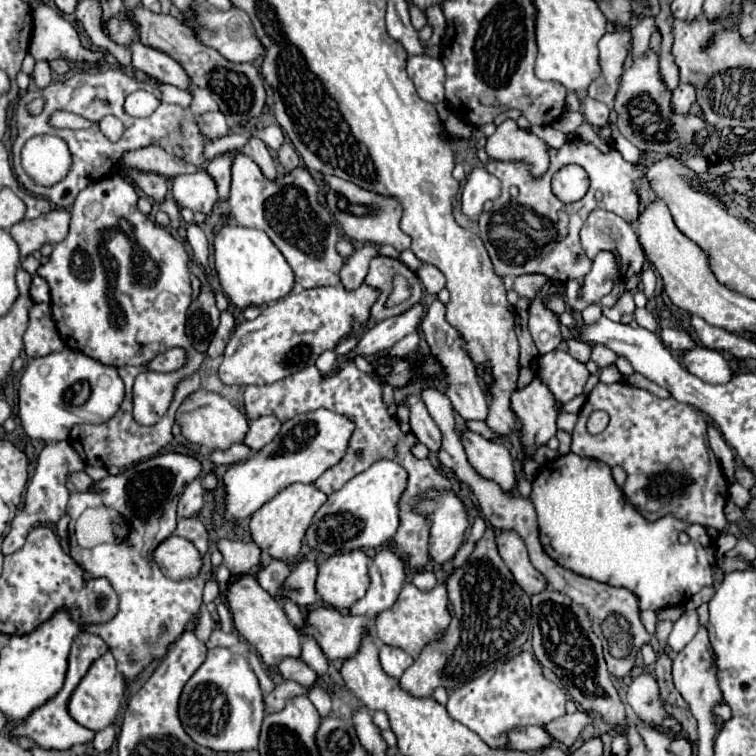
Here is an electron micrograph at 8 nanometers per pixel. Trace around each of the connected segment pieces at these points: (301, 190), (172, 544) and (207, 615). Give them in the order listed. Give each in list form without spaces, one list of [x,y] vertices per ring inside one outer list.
[[[244,153],[234,157],[232,165],[232,189],[230,189],[230,213],[242,227],[264,231],[272,243],[282,251],[290,267],[294,269],[296,283],[304,289],[338,285],[340,271],[346,259],[336,251],[338,225],[330,211],[318,201],[320,185],[306,167],[296,167],[288,175],[276,179],[264,179],[256,161]]]
[[[170,535],[168,539],[164,539],[152,553],[152,559],[170,579],[194,577],[194,575],[198,575],[198,571],[202,567],[198,549],[190,541],[178,537],[178,535]]]
[[[204,603],[201,605],[199,613],[199,626],[196,630],[196,636],[205,643],[212,633],[214,620],[211,613],[207,609],[207,605]]]

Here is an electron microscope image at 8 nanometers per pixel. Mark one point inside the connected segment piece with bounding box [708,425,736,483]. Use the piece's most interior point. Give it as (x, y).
(719, 446)

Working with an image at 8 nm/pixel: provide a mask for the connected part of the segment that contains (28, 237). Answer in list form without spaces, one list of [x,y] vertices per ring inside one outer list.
[[[52,209],[48,215],[36,219],[24,219],[10,229],[10,235],[20,247],[20,255],[26,257],[38,251],[44,243],[56,245],[66,239],[70,225],[70,213],[66,209]]]

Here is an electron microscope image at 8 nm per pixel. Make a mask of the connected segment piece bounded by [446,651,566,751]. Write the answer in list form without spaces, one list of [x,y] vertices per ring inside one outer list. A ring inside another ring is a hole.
[[[524,651],[510,661],[498,665],[496,669],[452,691],[446,709],[452,719],[478,733],[486,741],[486,745],[490,745],[492,749],[506,751],[508,747],[504,747],[504,735],[508,735],[512,727],[550,723],[552,719],[558,719],[566,713],[564,703],[566,693],[558,685],[548,681],[542,673],[538,659],[532,653]]]

